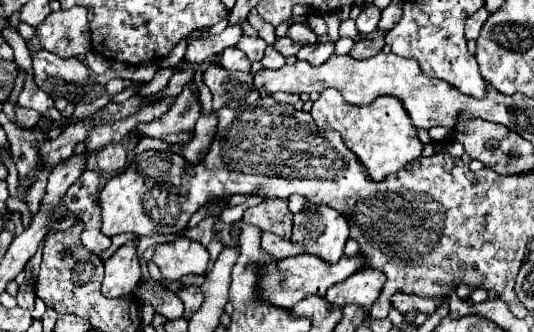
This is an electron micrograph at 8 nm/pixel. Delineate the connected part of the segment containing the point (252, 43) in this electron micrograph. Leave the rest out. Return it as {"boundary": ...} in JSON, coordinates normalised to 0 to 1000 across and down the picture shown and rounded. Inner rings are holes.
{"boundary":[[[453,111],[449,130],[442,136],[453,160],[461,160],[461,172],[476,190],[476,184],[487,184],[491,178],[491,160],[498,148],[498,130],[487,117],[487,111]]]}

